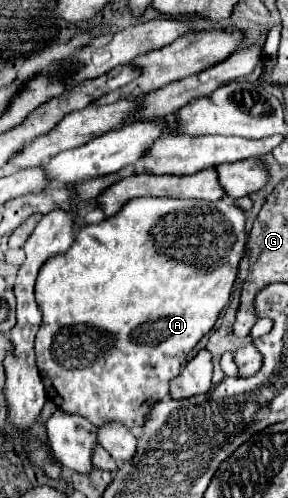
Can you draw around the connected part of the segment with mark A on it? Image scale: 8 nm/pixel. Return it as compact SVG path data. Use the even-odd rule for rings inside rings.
M143 197L143 199L129 201L117 215L107 217L101 223L81 227L75 235L73 245L65 253L57 253L43 263L43 267L39 269L37 285L35 285L35 299L37 299L37 305L43 313L41 327L39 327L37 337L35 337L35 357L37 357L37 367L41 373L41 379L43 379L45 389L47 389L47 397L59 409L65 409L67 413L81 415L99 427L103 427L109 421L123 423L127 429L141 427L145 423L147 415L151 413L153 405L169 395L169 381L179 375L181 365L187 359L189 351L199 343L199 339L203 335L207 335L211 331L211 327L217 321L217 315L227 305L245 243L247 243L245 215L229 199L207 203L207 201Z

